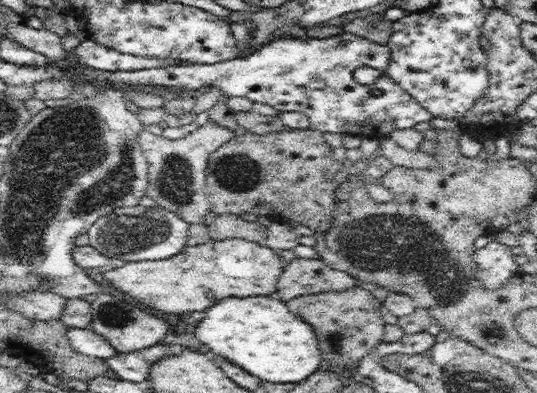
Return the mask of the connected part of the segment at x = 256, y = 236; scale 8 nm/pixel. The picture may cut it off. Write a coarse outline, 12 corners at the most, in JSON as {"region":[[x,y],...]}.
{"region":[[220,213],[208,226],[213,241],[240,238],[263,246],[268,229]]}

